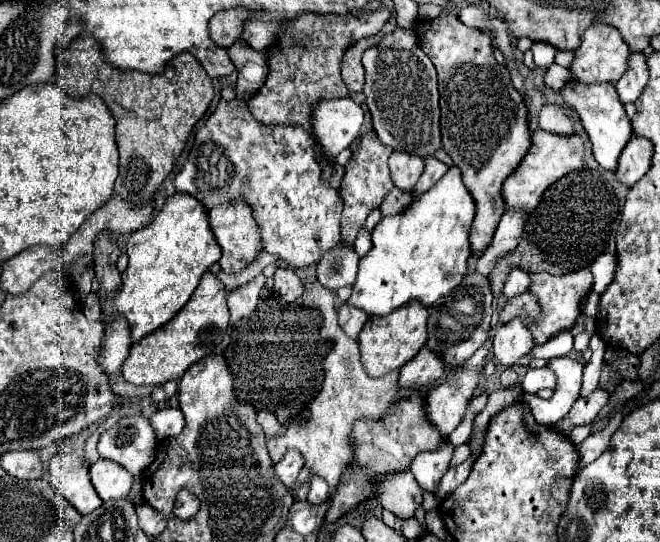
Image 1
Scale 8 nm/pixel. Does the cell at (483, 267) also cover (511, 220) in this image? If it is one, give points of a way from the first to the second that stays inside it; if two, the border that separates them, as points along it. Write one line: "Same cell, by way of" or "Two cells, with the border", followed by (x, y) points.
Same cell, by way of (497, 244)

